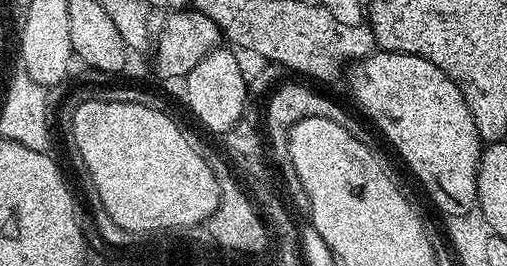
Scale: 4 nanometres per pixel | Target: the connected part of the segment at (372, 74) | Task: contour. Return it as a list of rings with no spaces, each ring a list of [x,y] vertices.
[[[371,52],[367,58],[359,58],[353,63],[348,70],[348,78],[350,74],[350,90],[354,93],[354,98],[358,101],[358,106],[374,121],[373,129],[383,134],[388,141],[394,145],[394,150],[400,157],[406,161],[406,166],[426,185],[426,194],[443,210],[443,215],[452,214],[468,214],[475,209],[478,200],[478,165],[480,164],[480,156],[484,149],[484,143],[481,136],[476,132],[476,120],[472,116],[469,104],[464,100],[464,96],[460,92],[460,88],[438,67],[428,60],[424,60],[415,54],[400,54],[397,52]]]

